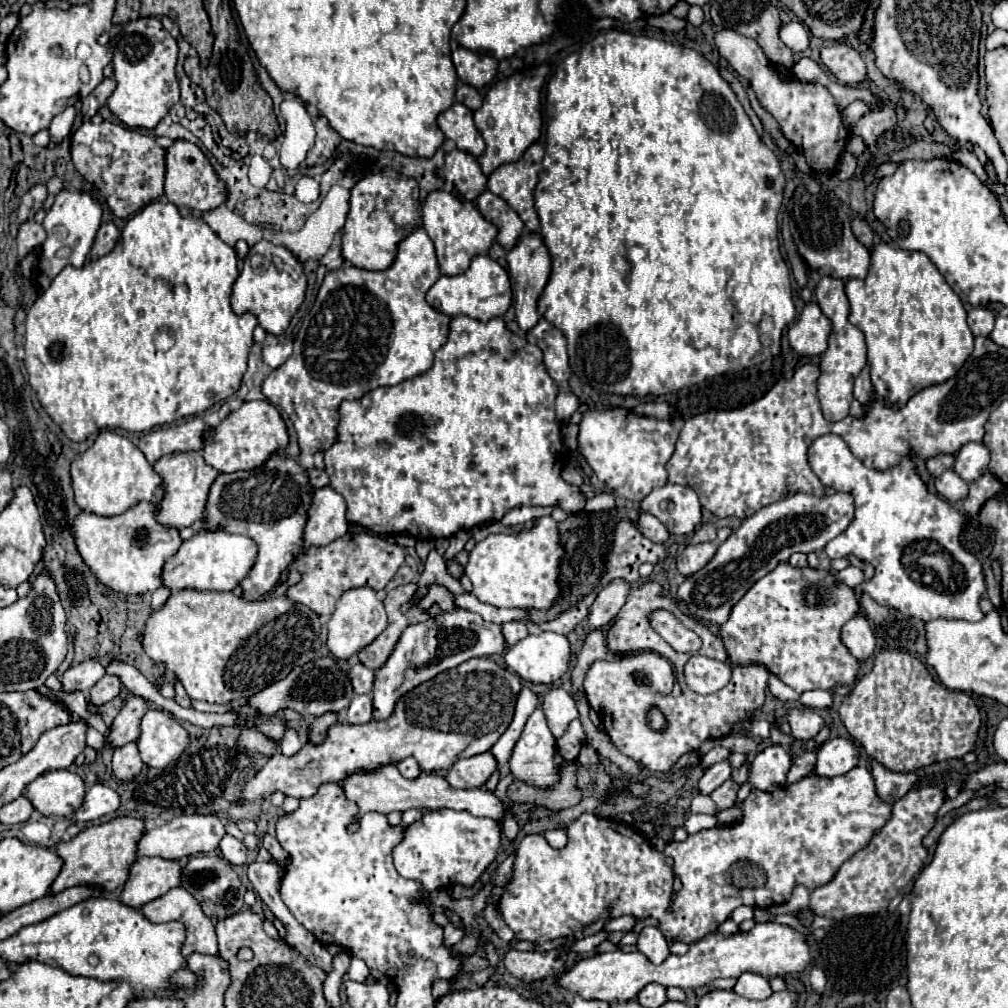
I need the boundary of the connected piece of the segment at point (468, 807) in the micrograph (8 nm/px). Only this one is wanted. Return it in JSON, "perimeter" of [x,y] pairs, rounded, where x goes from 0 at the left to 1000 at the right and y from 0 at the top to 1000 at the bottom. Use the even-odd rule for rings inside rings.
{"perimeter":[[[382,759],[370,767],[362,767],[362,765],[354,765],[350,769],[346,769],[340,775],[340,783],[346,795],[356,799],[356,807],[352,811],[352,816],[345,820],[346,826],[351,826],[356,821],[355,813],[364,805],[374,805],[374,807],[388,807],[388,805],[404,805],[404,803],[420,803],[420,805],[436,805],[436,803],[451,803],[451,805],[463,805],[469,811],[487,811],[491,814],[499,814],[501,807],[507,805],[509,811],[515,816],[521,816],[527,813],[527,807],[533,803],[531,797],[519,797],[519,799],[511,799],[507,797],[505,803],[501,801],[501,797],[491,789],[491,785],[485,783],[449,783],[439,771],[436,769],[416,769],[416,773],[400,773],[398,767],[394,765],[392,759]]]}

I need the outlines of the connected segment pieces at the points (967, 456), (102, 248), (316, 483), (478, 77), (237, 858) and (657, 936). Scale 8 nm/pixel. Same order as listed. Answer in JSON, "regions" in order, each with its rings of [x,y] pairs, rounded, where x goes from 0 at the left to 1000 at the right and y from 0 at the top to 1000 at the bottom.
{"regions":[[[[959,439],[947,449],[945,467],[959,479],[971,475],[981,459],[981,445],[975,439]]],[[[100,221],[92,247],[90,247],[90,257],[98,257],[98,255],[106,253],[114,245],[116,237],[118,237],[118,227],[112,221]]],[[[309,465],[307,467],[307,477],[311,481],[311,485],[318,485],[318,483],[324,483],[326,481],[326,473],[320,465]]],[[[461,47],[449,49],[449,64],[453,68],[453,76],[471,88],[485,84],[493,70],[493,61],[489,57],[469,53]]],[[[223,828],[217,836],[217,842],[221,846],[221,850],[229,856],[229,858],[243,858],[245,854],[245,840],[241,838],[241,834],[229,830],[229,828]]],[[[638,920],[638,924],[634,926],[632,941],[638,947],[642,947],[648,955],[656,955],[664,949],[662,932],[658,930],[658,926],[652,920]]]]}

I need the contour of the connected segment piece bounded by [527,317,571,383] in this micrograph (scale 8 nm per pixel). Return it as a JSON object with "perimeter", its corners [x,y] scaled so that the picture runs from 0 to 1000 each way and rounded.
{"perimeter":[[[535,316],[535,320],[523,330],[523,338],[531,340],[539,348],[539,360],[543,370],[553,378],[561,380],[566,372],[564,356],[563,356],[563,338],[561,332],[551,326],[543,316]]]}

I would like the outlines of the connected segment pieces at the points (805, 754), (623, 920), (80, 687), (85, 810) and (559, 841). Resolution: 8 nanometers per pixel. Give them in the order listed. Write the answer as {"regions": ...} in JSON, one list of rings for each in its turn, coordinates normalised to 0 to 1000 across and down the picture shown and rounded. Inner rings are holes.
{"regions":[[[[795,745],[787,751],[787,759],[781,767],[781,777],[793,775],[797,771],[801,771],[809,761],[809,747],[807,745]]],[[[614,910],[611,912],[607,912],[599,919],[599,923],[604,925],[618,925],[622,926],[622,924],[626,924],[626,920],[628,920],[628,916],[630,916],[632,912],[630,910]]],[[[88,654],[88,656],[82,656],[78,660],[72,660],[68,662],[61,672],[61,682],[63,686],[66,688],[72,688],[72,686],[82,686],[82,688],[88,688],[88,684],[104,670],[104,662],[94,656],[94,654]]],[[[96,777],[86,783],[82,799],[72,807],[70,813],[72,814],[92,814],[106,807],[112,807],[114,803],[118,803],[118,789],[112,783]]],[[[551,820],[551,822],[543,822],[537,826],[543,836],[549,840],[549,842],[559,842],[559,838],[563,838],[563,830],[561,830],[561,822],[559,820]]]]}

